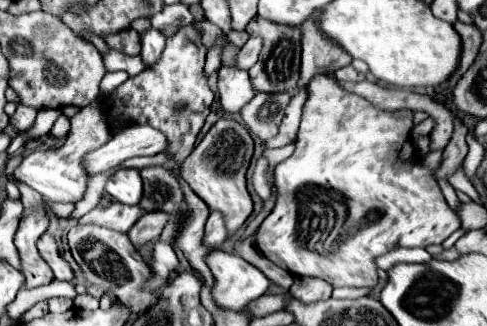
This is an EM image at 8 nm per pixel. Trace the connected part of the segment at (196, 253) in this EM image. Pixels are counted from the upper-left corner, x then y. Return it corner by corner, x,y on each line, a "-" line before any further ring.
182,181
182,187
186,187
186,207
190,207
190,215
186,215
186,223
182,227
182,231
178,233
176,239
176,247
182,249
184,257
190,261
190,265
194,269
198,269
204,277
208,287
212,287
212,275
210,269
204,263
204,257
208,253
208,249
202,245
202,235
204,235
204,223
210,215
206,203
202,203
202,199
198,195
194,195
194,191
190,191
190,185
186,185

